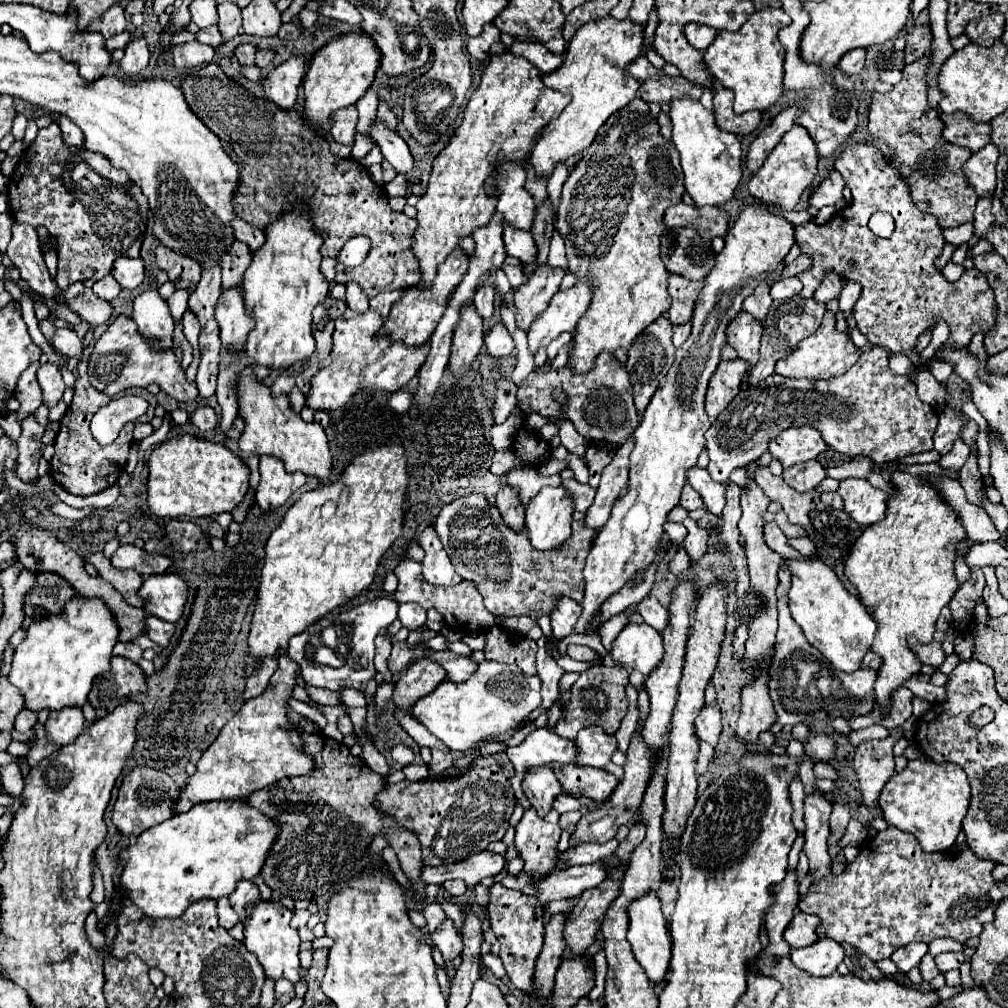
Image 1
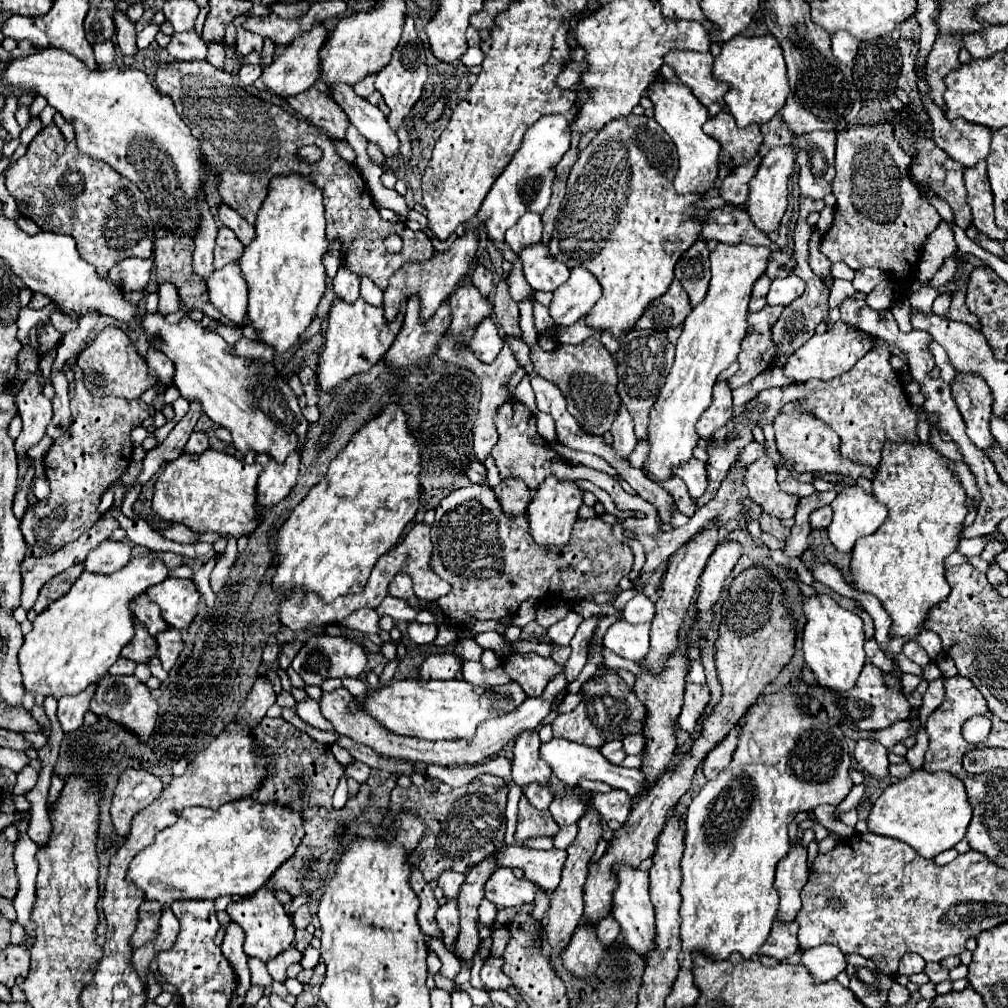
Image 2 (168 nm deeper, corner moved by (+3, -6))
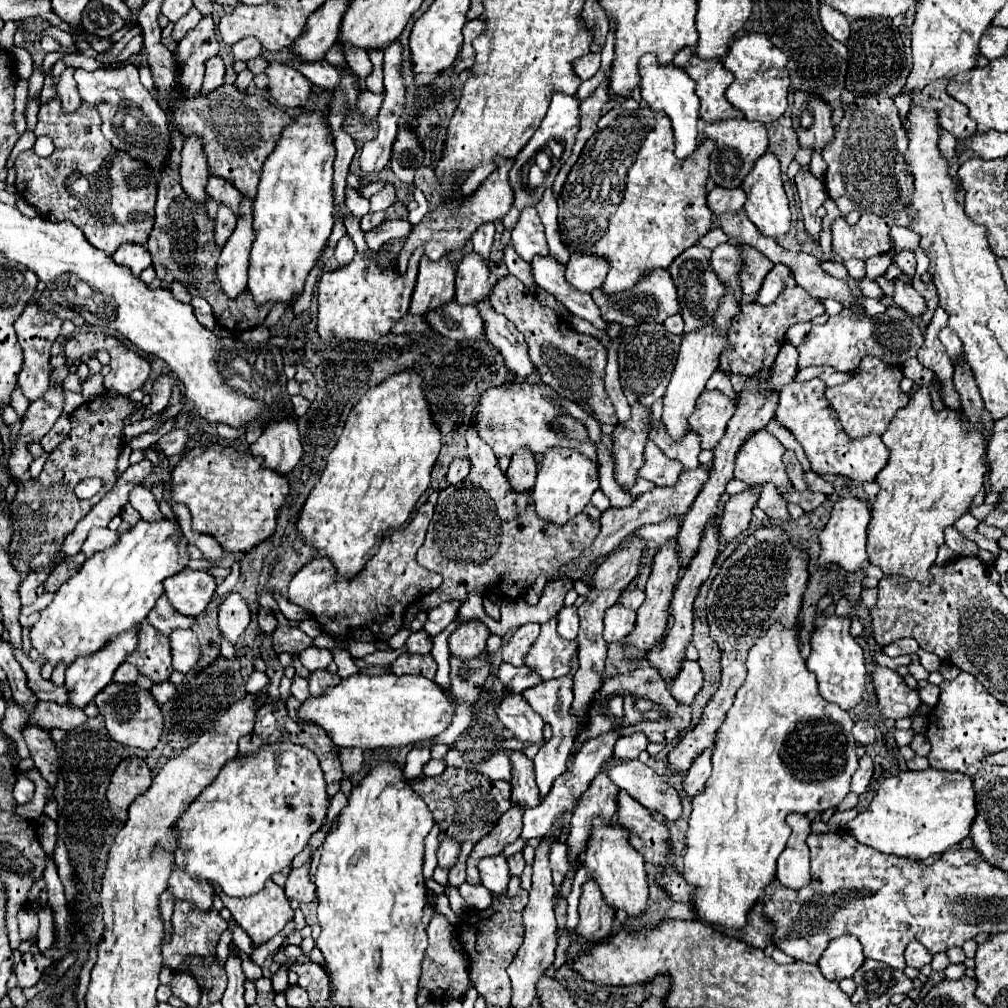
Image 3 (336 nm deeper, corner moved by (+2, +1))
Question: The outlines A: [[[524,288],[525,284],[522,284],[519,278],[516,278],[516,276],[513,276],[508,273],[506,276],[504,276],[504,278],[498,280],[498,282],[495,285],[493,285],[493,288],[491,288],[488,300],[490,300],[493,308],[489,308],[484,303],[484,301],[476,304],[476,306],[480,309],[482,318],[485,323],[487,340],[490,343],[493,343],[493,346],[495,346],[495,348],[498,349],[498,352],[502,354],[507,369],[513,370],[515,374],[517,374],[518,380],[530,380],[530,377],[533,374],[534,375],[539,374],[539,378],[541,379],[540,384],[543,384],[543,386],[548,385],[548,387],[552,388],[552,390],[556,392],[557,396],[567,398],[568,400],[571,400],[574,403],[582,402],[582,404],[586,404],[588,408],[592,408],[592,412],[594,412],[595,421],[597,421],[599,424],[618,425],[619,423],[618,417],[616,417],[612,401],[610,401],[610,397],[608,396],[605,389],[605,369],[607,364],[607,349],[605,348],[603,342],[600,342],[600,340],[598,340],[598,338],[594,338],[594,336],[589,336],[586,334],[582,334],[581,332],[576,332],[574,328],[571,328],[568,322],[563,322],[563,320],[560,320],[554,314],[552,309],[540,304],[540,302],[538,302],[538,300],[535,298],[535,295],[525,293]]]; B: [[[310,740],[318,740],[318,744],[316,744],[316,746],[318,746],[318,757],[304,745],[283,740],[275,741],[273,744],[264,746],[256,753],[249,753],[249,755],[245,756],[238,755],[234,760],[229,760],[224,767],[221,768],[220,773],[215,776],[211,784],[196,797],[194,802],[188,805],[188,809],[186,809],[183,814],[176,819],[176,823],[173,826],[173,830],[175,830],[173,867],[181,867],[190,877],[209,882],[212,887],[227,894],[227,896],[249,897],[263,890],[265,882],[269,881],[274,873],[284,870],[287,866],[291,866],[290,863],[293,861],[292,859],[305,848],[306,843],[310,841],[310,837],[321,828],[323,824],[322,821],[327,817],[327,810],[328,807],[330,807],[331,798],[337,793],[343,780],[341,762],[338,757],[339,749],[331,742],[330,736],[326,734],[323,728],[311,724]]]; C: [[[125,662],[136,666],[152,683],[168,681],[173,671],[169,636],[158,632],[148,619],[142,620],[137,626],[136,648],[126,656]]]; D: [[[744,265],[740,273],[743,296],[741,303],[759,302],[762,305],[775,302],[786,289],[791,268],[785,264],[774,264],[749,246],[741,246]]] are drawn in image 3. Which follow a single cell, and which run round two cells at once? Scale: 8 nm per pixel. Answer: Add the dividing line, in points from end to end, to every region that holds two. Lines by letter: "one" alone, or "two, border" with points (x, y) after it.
A: two, border (492, 309), (504, 315), (522, 335), (528, 348), (529, 360), (538, 373)
B: two, border (317, 757), (322, 771), (325, 792), (330, 799)
C: one
D: two, border (775, 264), (763, 278), (754, 298), (755, 300)

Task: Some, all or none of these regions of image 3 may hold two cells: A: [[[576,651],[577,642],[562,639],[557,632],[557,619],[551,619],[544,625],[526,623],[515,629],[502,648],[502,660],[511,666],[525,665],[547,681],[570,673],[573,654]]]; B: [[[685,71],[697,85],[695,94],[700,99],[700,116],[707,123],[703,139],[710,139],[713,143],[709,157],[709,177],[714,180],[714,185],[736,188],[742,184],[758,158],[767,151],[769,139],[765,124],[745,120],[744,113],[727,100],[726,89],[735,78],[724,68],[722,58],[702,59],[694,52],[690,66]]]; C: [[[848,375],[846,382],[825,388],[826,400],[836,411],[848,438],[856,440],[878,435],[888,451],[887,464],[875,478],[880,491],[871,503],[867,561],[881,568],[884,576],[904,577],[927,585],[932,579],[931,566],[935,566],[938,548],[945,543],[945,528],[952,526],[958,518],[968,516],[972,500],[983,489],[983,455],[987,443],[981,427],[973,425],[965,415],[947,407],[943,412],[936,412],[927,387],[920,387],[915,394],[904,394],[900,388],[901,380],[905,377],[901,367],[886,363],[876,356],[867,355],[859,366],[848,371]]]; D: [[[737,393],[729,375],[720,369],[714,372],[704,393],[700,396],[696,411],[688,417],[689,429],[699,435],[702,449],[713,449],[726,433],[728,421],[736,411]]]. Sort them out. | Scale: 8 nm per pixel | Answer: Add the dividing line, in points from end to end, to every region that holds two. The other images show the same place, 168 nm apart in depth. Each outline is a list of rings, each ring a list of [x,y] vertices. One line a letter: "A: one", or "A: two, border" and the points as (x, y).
A: two, border (541, 625), (537, 637), (525, 653), (524, 664)
B: two, border (744, 119), (738, 117), (725, 118), (707, 123)
C: two, border (909, 395), (909, 400), (889, 421), (881, 437)
D: two, border (706, 389), (719, 389), (735, 403)

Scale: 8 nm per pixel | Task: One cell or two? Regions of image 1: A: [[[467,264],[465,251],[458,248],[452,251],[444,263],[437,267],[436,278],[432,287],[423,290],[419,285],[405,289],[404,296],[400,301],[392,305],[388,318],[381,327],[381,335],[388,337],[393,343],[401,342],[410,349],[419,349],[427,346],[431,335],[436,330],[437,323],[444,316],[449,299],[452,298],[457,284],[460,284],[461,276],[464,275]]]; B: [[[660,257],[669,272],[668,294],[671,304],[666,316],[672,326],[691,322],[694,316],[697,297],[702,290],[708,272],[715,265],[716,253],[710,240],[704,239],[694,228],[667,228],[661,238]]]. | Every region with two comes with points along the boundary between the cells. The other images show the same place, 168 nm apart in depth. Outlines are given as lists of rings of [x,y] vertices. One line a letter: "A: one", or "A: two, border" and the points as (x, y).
A: one
B: two, border (669, 273), (676, 272), (686, 278), (702, 280)

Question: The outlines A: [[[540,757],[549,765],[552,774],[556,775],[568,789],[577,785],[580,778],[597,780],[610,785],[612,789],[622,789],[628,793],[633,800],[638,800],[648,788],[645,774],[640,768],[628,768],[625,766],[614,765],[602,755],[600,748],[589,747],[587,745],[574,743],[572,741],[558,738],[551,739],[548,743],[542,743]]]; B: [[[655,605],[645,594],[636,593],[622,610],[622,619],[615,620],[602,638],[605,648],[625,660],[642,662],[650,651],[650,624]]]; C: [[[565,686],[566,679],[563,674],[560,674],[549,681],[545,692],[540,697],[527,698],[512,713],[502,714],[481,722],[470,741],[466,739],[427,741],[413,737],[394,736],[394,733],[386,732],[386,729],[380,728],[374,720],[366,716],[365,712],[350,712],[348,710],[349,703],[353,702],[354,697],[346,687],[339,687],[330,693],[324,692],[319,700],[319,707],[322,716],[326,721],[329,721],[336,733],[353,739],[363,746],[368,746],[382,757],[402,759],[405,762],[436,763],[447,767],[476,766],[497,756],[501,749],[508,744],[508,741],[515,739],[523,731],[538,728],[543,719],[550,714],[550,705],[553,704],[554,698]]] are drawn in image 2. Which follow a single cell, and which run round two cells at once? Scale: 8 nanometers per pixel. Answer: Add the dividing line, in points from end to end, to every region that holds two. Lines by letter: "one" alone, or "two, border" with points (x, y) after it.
A: one
B: two, border (622, 618), (633, 623), (647, 622), (649, 624)
C: one

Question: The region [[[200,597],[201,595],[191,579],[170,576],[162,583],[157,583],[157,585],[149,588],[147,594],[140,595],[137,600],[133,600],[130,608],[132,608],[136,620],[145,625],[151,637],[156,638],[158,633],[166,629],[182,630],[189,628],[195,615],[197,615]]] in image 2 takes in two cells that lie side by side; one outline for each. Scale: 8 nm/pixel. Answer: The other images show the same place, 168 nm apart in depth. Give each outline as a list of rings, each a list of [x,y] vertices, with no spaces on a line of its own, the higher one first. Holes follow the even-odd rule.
[[[172,576],[162,583],[153,585],[146,595],[159,605],[166,624],[178,630],[189,628],[194,621],[201,597],[191,579]]]
[[[143,594],[133,600],[130,604],[136,620],[141,621],[142,625],[148,629],[151,637],[156,638],[158,633],[170,629],[170,625],[166,624],[162,617],[162,611],[157,603],[151,601],[148,595]]]

